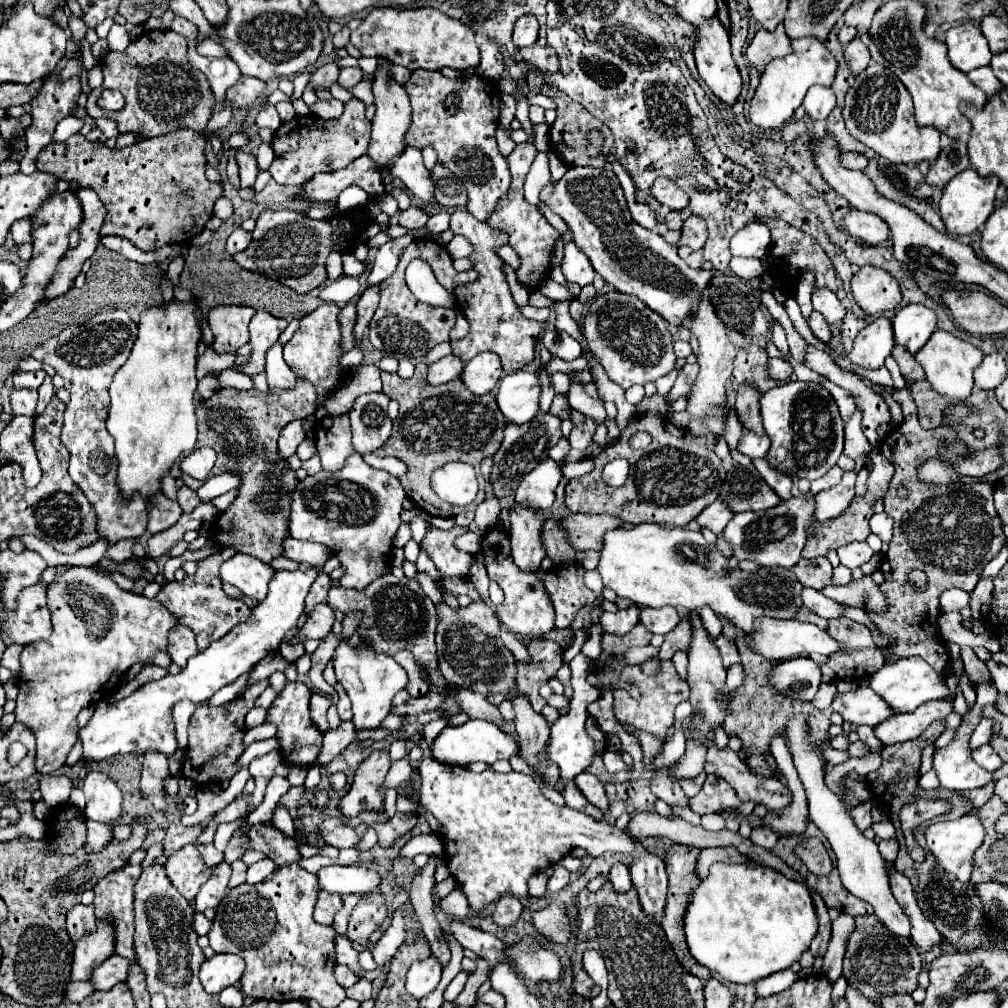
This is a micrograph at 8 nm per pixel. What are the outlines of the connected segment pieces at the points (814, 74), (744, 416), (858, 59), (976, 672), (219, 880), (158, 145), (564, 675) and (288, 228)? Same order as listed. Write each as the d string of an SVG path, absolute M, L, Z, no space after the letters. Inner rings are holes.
M816 37L792 39L792 47L794 47L794 51L790 55L770 61L762 73L756 95L748 103L748 119L754 125L760 125L764 129L780 129L794 115L798 105L802 105L806 91L812 85L830 87L836 77L838 63L820 39L816 39Z
M742 383L736 391L736 411L740 421L748 431L754 431L758 435L764 435L762 419L760 419L760 391L752 383Z
M854 37L846 49L844 49L844 57L846 57L846 63L850 67L850 71L854 75L860 75L868 63L870 63L870 53L868 53L868 47L860 41L860 37Z
M972 651L962 653L962 659L964 659L966 673L968 673L968 679L970 679L970 685L972 687L976 687L976 683L980 683L982 679L990 679L990 673L988 673L986 665L982 661L978 661Z
M222 861L220 865L214 867L210 879L200 887L200 893L196 895L196 911L206 911L208 907L218 907L220 901L226 897L228 893L228 881L232 875L232 867L230 863Z
M180 129L162 137L140 139L124 149L108 149L90 143L84 135L68 137L68 143L50 143L36 157L38 171L54 171L60 179L92 187L106 203L108 215L102 233L130 239L138 249L152 251L162 245L190 243L212 217L212 207L222 187L206 179L206 139L192 129Z
M562 663L558 673L556 674L556 679L558 679L564 686L564 695L570 701L573 689L571 689L571 671L569 663Z
M356 207L348 213L340 213L332 219L310 219L304 213L296 213L290 209L278 209L278 211L262 211L256 219L256 229L254 229L254 239L250 247L234 259L242 267L254 273L262 273L270 279L282 281L286 287L292 287L298 293L308 293L316 287L320 287L326 279L326 259L328 255L338 249L340 253L350 253L356 245L356 239L364 231L364 227L370 223L370 215L366 207ZM336 229L342 229L344 235L338 237L338 241L332 239L332 233Z

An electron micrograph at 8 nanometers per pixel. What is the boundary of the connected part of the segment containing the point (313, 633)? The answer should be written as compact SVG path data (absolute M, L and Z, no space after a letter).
M320 603L312 609L310 619L302 625L302 629L298 631L298 635L294 637L292 643L302 643L306 639L322 639L328 635L328 631L332 629L336 617L332 613L332 609L326 603Z

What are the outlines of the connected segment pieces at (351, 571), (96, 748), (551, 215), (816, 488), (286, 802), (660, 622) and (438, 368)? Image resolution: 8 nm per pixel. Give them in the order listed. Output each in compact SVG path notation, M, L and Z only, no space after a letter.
M356 453L346 459L346 463L340 471L336 471L336 473L318 471L316 475L308 475L304 481L298 483L298 487L292 495L288 531L290 531L290 537L294 537L294 539L326 545L340 559L342 567L346 569L346 575L340 579L340 585L362 591L374 579L390 573L388 561L390 561L390 551L392 551L392 539L400 527L400 511L402 511L404 499L406 499L406 493L396 477L392 477L388 471L370 467L362 459L362 455Z
M300 565L296 571L276 571L270 581L268 597L252 609L248 621L238 623L222 639L210 643L206 651L194 655L178 675L166 675L160 681L152 681L122 701L100 701L86 727L78 729L84 759L100 761L118 753L142 753L146 749L154 749L170 757L178 745L172 723L172 707L182 699L190 699L194 703L210 699L218 689L234 683L242 673L250 671L266 653L276 651L302 615L306 595L318 573L318 567L310 565Z
M540 201L540 205L538 205L538 207L540 207L542 215L544 215L544 217L546 217L546 219L556 227L556 229L560 229L562 233L566 233L566 231L568 231L568 225L566 225L566 223L564 223L564 221L562 221L562 219L560 219L560 217L558 217L558 215L556 215L556 213L546 205L546 203L542 203L542 201Z
M838 465L832 467L824 477L812 481L812 493L816 495L816 493L820 493L820 491L824 491L824 489L830 489L830 487L838 485L840 479L842 479L842 475L844 475L844 471L842 471Z
M290 787L288 793L278 803L290 811L292 819L296 819L296 803L298 803L298 795L302 795L302 793L304 793L304 787Z
M644 607L640 613L640 623L646 625L650 633L666 635L678 625L678 621L680 621L680 615L674 607L660 607L660 609Z
M456 355L442 357L438 363L432 363L428 369L428 381L432 385L442 385L446 381L452 381L460 377L464 371L464 361L458 359Z

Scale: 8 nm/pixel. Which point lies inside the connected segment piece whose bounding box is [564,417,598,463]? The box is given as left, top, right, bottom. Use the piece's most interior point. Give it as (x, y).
(581, 436)

